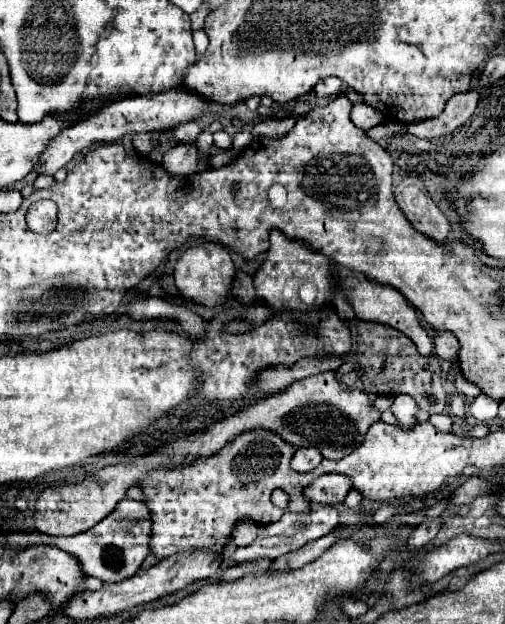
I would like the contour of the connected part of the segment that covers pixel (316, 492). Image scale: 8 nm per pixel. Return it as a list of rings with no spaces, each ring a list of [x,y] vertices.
[[[324,474],[324,476],[318,476],[310,486],[306,486],[302,496],[314,506],[316,504],[340,504],[344,502],[350,488],[352,484],[346,476]]]

